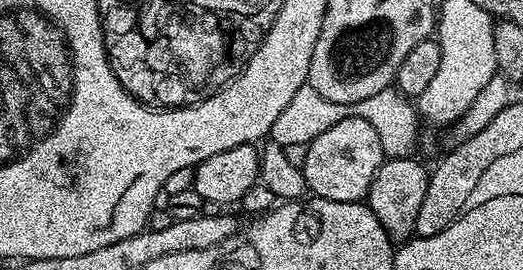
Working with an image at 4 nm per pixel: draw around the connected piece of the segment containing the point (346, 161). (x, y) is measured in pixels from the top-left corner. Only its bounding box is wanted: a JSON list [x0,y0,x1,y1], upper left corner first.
[305,117,386,202]

